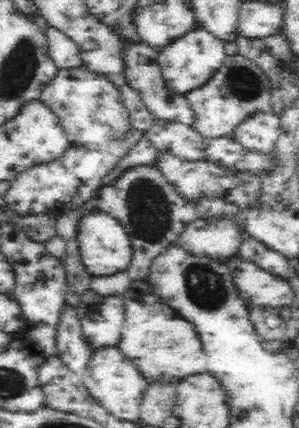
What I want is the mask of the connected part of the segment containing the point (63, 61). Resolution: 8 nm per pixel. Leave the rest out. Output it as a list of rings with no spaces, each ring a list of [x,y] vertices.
[[[48,28],[44,31],[48,56],[57,70],[70,69],[82,65],[81,51],[75,41],[59,29]]]

